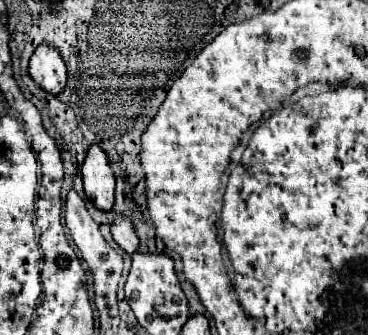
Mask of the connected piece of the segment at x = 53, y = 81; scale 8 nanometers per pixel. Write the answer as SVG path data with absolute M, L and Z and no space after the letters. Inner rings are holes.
M41 44L29 60L29 76L47 94L57 96L67 82L67 70L57 48Z

